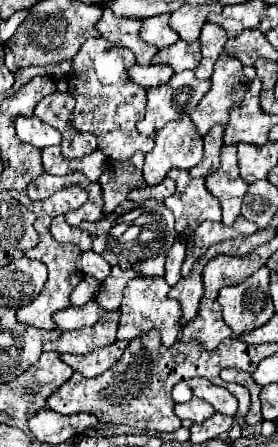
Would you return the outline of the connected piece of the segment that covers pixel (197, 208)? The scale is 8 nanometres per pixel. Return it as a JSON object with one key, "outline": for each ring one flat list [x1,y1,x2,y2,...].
{"outline":[[178,168,170,170,168,176,174,178,176,192,164,204,172,210,180,236,190,236,206,220,220,220,220,204,206,190,204,178,192,178,186,170]]}

